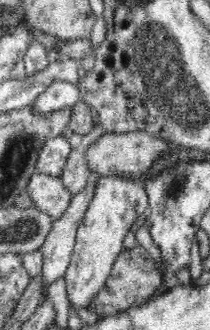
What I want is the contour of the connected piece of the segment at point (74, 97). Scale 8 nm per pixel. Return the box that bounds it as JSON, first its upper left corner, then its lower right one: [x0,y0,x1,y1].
[32,81,80,114]

